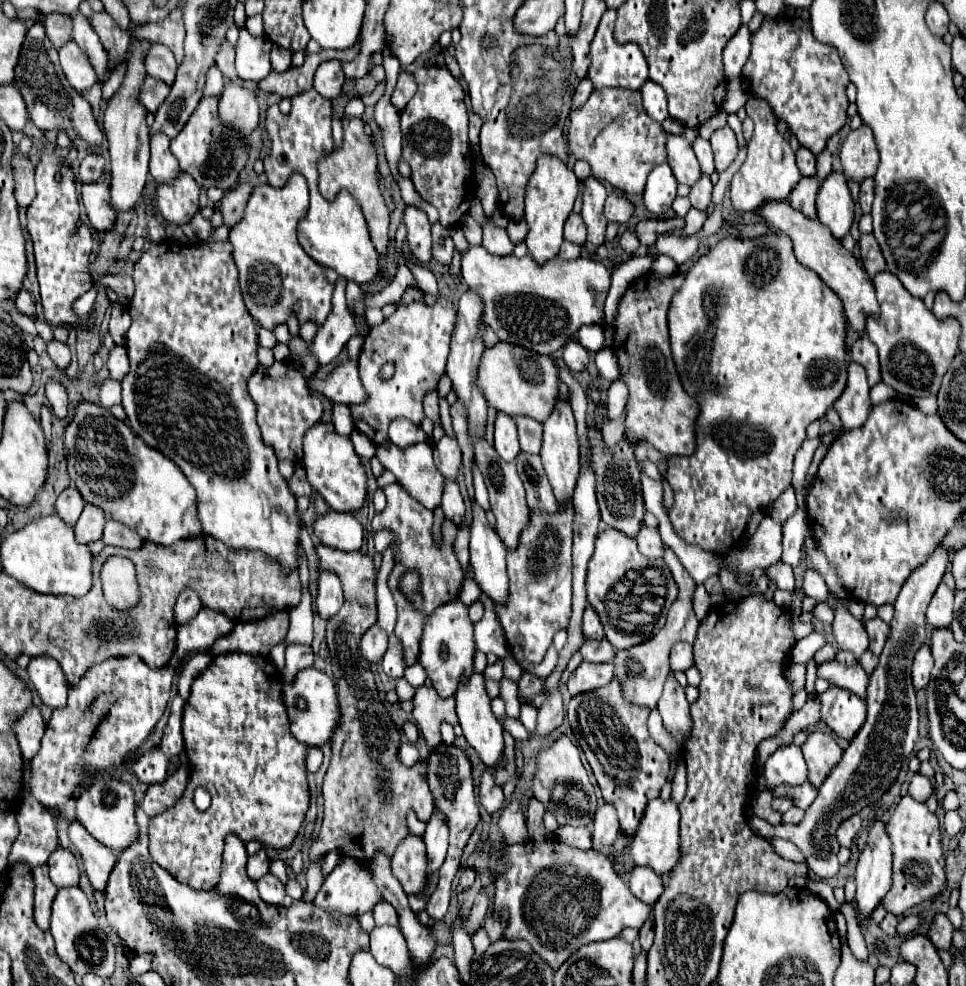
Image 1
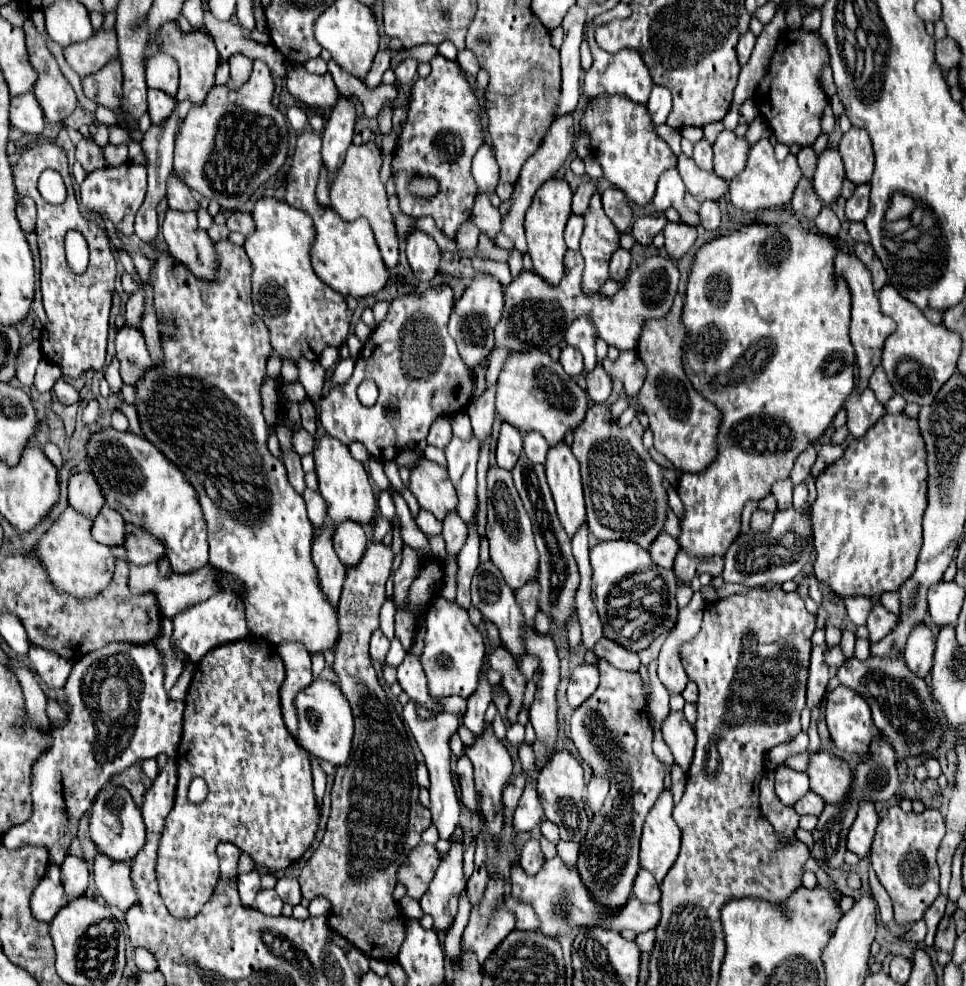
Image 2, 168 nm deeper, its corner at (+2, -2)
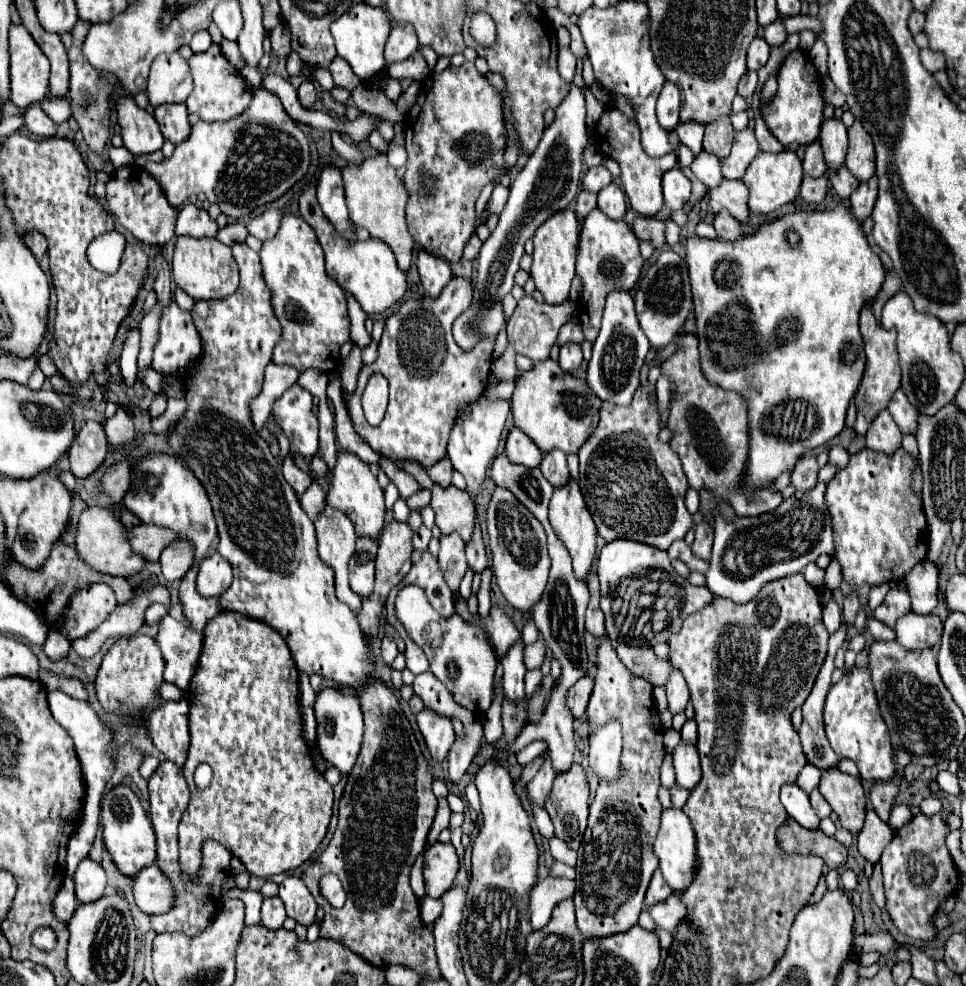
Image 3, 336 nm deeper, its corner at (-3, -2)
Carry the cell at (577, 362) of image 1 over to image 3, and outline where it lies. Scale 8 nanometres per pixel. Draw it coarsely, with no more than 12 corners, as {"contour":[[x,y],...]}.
{"contour":[[563,344],[559,364],[565,372],[581,368],[579,344]]}

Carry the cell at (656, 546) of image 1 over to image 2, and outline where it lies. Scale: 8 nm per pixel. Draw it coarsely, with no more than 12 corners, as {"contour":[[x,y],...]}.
{"contour":[[662,532],[650,546],[652,560],[670,570],[674,566],[678,540]]}

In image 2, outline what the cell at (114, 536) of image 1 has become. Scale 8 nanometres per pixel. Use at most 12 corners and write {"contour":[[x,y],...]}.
{"contour":[[126,524],[128,562],[158,562],[166,548],[144,528]]}

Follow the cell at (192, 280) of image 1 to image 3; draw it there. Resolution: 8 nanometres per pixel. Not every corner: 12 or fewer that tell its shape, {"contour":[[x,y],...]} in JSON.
{"contour":[[259,254],[195,300],[203,352],[169,446],[233,566],[219,596],[299,670],[375,656],[251,420],[281,324]]}

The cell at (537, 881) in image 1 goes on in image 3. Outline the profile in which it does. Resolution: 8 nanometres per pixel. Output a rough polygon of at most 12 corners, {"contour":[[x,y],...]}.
{"contour":[[677,894],[645,908],[657,924],[675,932],[687,910]]}

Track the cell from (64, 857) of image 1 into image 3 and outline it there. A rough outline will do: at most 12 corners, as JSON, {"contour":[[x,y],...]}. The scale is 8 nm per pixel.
{"contour":[[91,858],[75,872],[77,900],[95,902],[105,890],[105,870]]}

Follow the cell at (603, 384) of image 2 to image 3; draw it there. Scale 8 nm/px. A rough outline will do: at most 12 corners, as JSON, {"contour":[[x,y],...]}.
{"contour":[[609,292],[587,384],[629,404],[651,344],[631,292]]}

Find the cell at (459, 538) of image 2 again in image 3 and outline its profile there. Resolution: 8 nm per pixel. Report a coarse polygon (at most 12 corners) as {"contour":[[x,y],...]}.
{"contour":[[459,534],[439,538],[439,568],[457,594],[467,570]]}

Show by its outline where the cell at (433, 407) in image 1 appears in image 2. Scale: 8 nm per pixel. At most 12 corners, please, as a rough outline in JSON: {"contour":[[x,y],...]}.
{"contour":[[450,418],[432,424],[426,442],[446,448],[452,438]]}

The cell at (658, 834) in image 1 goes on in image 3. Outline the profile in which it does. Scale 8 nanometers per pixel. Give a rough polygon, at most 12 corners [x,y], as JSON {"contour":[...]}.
{"contour":[[663,810],[653,852],[675,892],[695,868],[695,832],[683,810]]}

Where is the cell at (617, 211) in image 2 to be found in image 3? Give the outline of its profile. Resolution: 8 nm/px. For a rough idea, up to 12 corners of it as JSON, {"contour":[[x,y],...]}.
{"contour":[[617,184],[599,192],[597,206],[613,220],[623,220],[627,198]]}

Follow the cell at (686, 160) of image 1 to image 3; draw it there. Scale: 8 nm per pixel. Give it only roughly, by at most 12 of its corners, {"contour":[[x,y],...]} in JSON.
{"contour":[[723,180],[707,188],[713,212],[727,210],[747,224],[747,186],[743,180]]}

